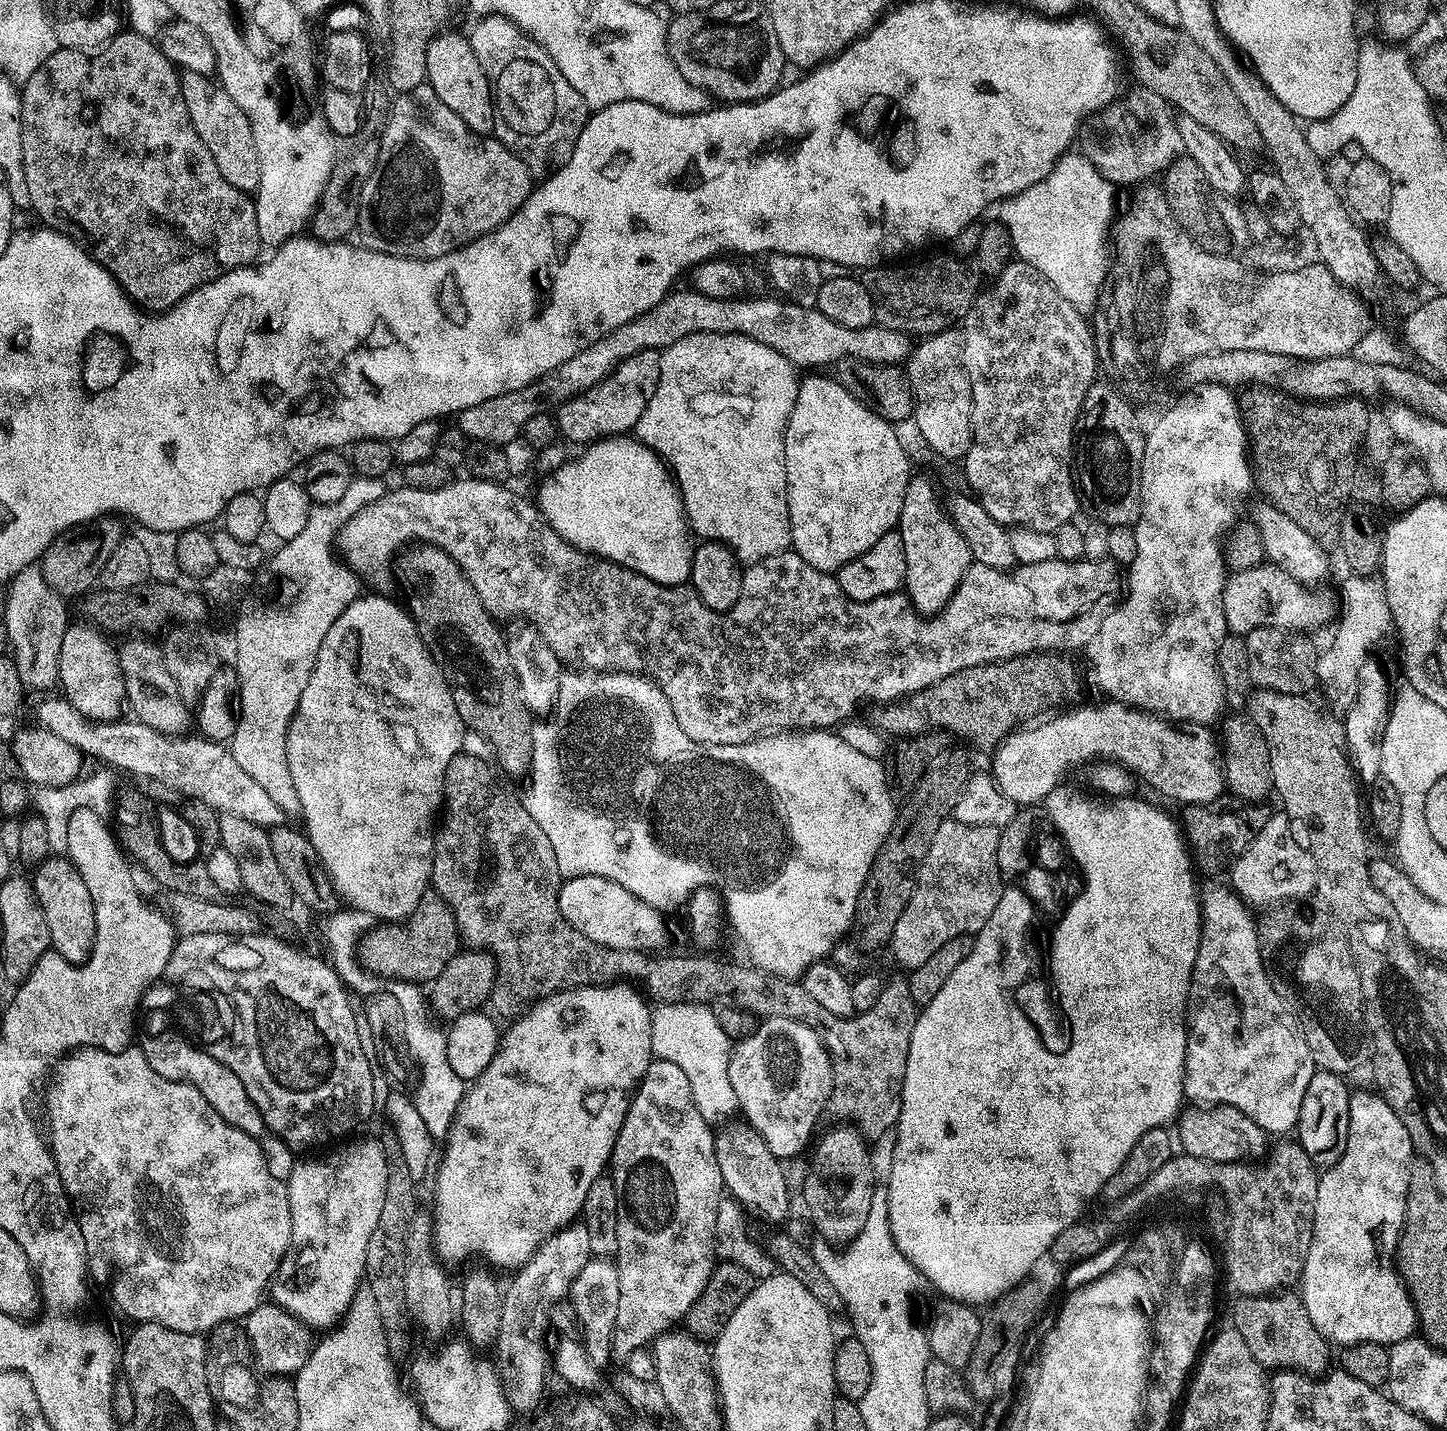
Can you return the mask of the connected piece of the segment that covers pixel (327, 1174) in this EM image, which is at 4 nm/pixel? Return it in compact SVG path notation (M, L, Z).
M372 1139L347 1144L311 1158L297 1159L286 1181L292 1219L292 1246L290 1255L281 1260L276 1269L274 1288L276 1284L278 1291L288 1292L288 1300L292 1303L291 1313L295 1317L304 1316L312 1328L331 1329L347 1316L356 1289L361 1287L364 1280L366 1245L370 1243L370 1234L374 1234L374 1226L382 1215L382 1202L386 1198L386 1166L379 1143Z

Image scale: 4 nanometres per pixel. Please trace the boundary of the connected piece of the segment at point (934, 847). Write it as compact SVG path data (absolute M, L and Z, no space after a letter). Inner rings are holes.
M949 818L934 830L934 838L930 842L930 850L926 850L926 858L916 870L916 885L910 894L910 902L906 902L906 910L902 910L902 918L898 918L898 926L894 926L894 934L890 941L890 949L896 955L898 963L904 970L922 966L934 950L938 950L950 938L959 936L975 937L976 933L986 926L990 914L994 914L994 906L998 906L998 898L1002 891L1002 877L998 866L998 842L1000 834L997 829L988 826L970 826Z

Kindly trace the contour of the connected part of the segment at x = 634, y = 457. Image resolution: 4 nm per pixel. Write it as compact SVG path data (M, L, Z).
M632 438L597 440L581 452L577 460L558 469L540 492L538 507L549 526L566 542L592 556L613 560L659 584L687 585L692 575L694 536L684 515L680 489L664 461Z

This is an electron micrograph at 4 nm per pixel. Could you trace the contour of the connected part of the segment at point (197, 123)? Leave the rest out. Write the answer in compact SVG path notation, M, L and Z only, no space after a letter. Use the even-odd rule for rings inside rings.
M185 71L181 75L180 85L182 99L186 101L186 110L190 113L190 122L194 122L194 130L198 130L198 138L202 138L206 150L210 150L222 178L226 178L226 182L230 182L230 186L239 192L255 193L262 182L262 166L258 162L254 130L242 106L238 106L238 102L234 102L234 98L230 98L230 94L226 94L226 90L211 75Z

